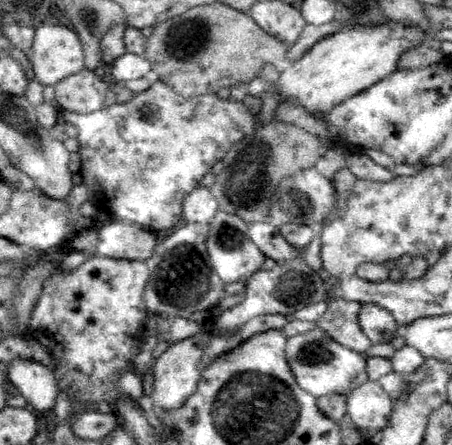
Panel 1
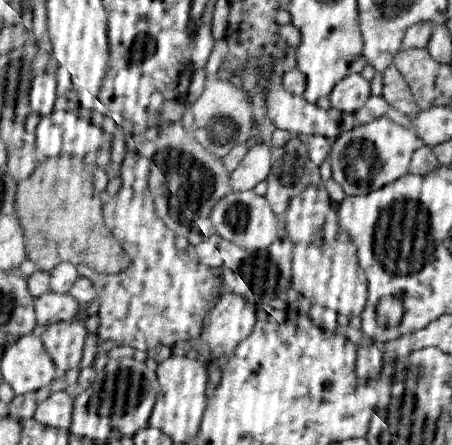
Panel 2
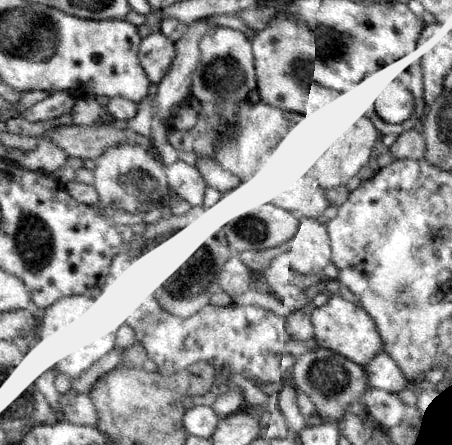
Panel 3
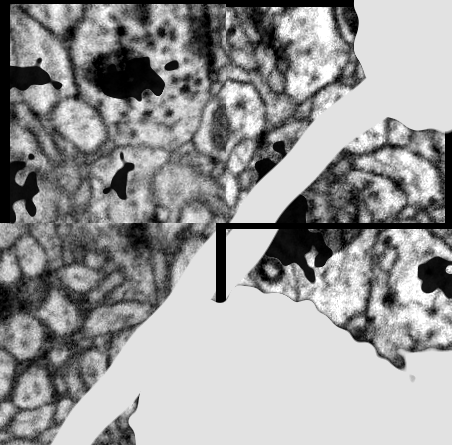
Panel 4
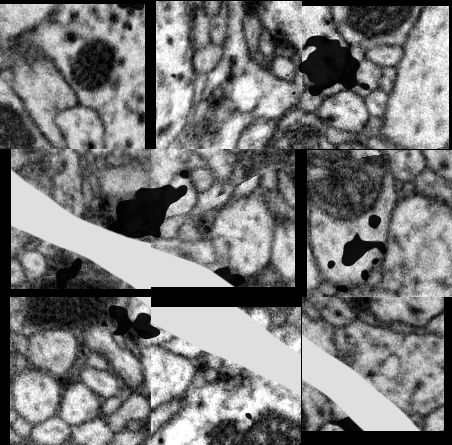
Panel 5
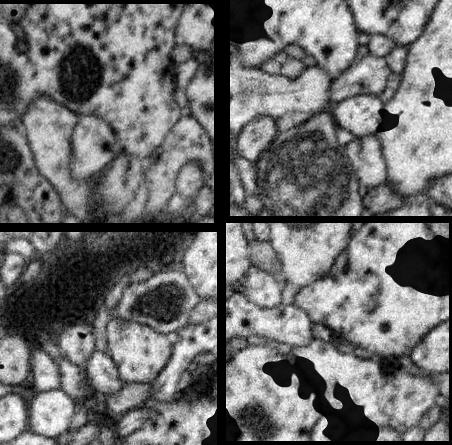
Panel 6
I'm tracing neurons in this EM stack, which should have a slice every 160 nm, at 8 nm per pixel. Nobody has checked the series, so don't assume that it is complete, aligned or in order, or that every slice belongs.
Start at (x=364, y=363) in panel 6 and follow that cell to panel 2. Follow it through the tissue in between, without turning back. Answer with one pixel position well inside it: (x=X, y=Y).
(x=402, y=412)

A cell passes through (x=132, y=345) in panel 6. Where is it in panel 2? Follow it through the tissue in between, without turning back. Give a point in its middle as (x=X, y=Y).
(x=182, y=405)

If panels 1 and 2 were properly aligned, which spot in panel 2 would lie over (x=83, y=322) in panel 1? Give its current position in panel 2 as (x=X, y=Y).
(x=296, y=395)

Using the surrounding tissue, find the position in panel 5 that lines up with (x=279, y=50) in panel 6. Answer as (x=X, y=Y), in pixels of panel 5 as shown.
(x=272, y=50)

